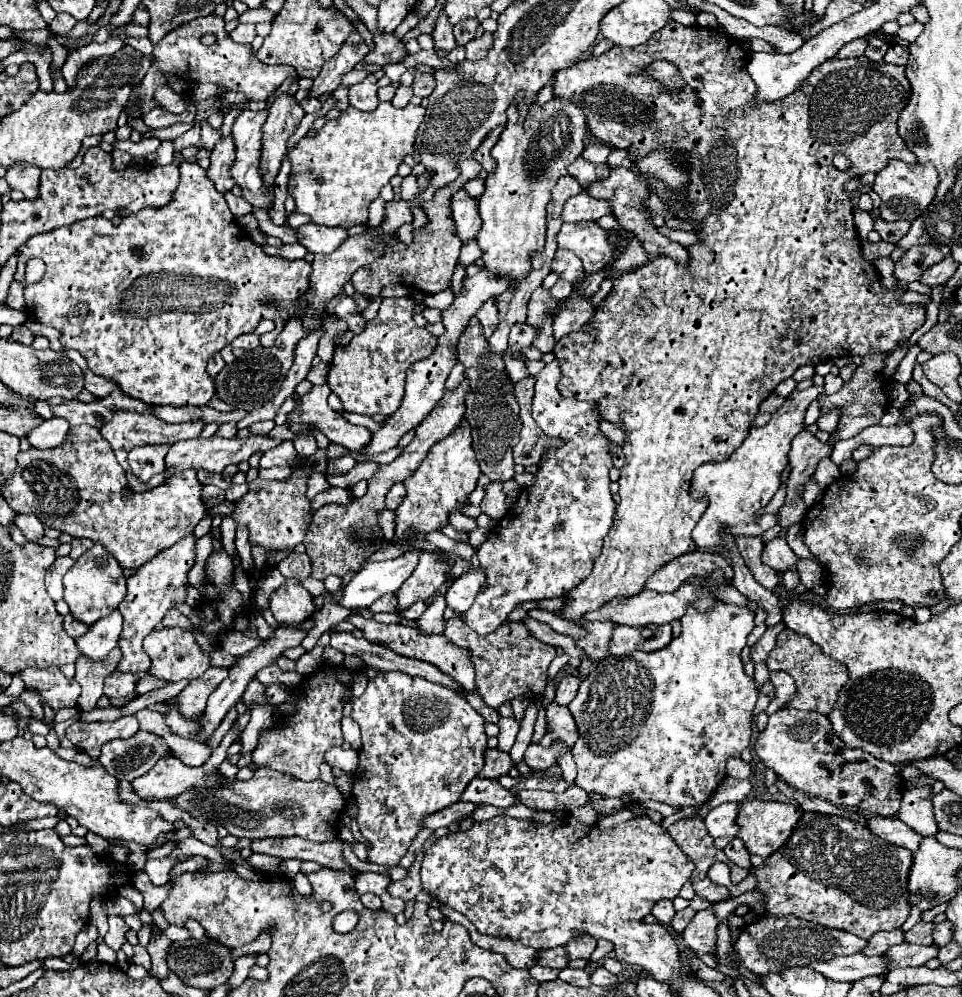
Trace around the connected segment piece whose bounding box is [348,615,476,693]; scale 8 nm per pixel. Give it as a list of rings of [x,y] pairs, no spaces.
[[[348,615],[348,621],[364,631],[364,637],[368,641],[372,639],[380,639],[384,643],[384,647],[392,649],[394,653],[398,655],[404,655],[404,657],[412,657],[412,659],[420,659],[420,661],[426,661],[434,667],[438,667],[442,673],[446,673],[452,681],[458,683],[458,687],[466,693],[474,693],[476,691],[476,683],[474,683],[474,667],[472,667],[472,661],[470,661],[470,651],[464,649],[464,647],[458,647],[454,643],[450,643],[444,635],[432,635],[432,637],[426,637],[426,635],[420,635],[414,627],[404,627],[404,625],[398,625],[398,623],[392,623],[392,625],[386,625],[386,623],[378,623],[378,621],[372,621],[372,619],[364,619],[360,615]]]

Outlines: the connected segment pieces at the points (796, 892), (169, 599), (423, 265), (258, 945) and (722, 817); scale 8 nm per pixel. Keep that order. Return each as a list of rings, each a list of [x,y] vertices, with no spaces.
[[[804,811],[790,839],[766,857],[762,867],[750,867],[750,873],[756,877],[756,889],[764,895],[766,913],[774,917],[794,915],[830,929],[854,933],[862,939],[870,939],[878,931],[900,929],[910,915],[910,903],[906,903],[906,877],[912,851],[896,845],[880,847],[880,841],[882,839],[874,837],[868,827],[862,827],[848,817]]]
[[[194,533],[182,537],[178,543],[172,547],[164,549],[158,553],[150,563],[142,565],[136,569],[132,577],[128,577],[128,593],[120,603],[120,613],[124,617],[124,629],[120,635],[120,649],[122,649],[122,659],[118,663],[120,671],[128,673],[138,673],[140,677],[146,677],[146,669],[150,667],[150,657],[142,649],[142,639],[154,629],[156,623],[162,621],[166,611],[170,611],[174,605],[186,601],[186,587],[188,587],[188,571],[192,569],[196,561],[196,545],[198,537]]]
[[[464,159],[458,163],[458,169],[460,169],[458,181],[438,189],[434,193],[434,197],[422,205],[424,213],[428,215],[428,223],[422,229],[412,231],[412,243],[408,247],[396,235],[390,237],[390,235],[384,235],[382,231],[372,233],[374,239],[386,243],[386,247],[384,247],[384,253],[374,263],[370,263],[370,267],[362,267],[362,269],[358,269],[358,273],[354,273],[352,285],[358,293],[362,293],[366,297],[368,295],[378,297],[380,289],[386,287],[388,283],[400,283],[400,285],[406,285],[410,289],[422,291],[426,295],[440,293],[440,291],[450,287],[450,277],[452,277],[452,271],[458,263],[458,255],[460,255],[460,247],[462,247],[460,237],[454,233],[450,199],[456,191],[460,191],[466,185],[466,181],[476,179],[478,173],[482,171],[482,167],[474,159]]]
[[[266,927],[266,929],[258,935],[258,939],[256,939],[254,943],[248,943],[248,945],[244,945],[244,947],[234,949],[234,955],[240,957],[240,955],[246,955],[246,953],[268,953],[268,949],[270,949],[270,945],[272,945],[272,939],[270,939],[268,929],[270,929],[270,927]]]
[[[730,803],[730,805],[720,805],[710,809],[704,815],[704,825],[712,837],[730,837],[734,839],[738,833],[736,825],[736,815],[738,815],[740,803]]]

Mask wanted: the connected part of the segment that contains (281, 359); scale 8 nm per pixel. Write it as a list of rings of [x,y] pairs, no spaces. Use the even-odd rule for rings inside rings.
[[[294,317],[294,319],[290,319],[286,323],[284,331],[276,337],[272,347],[268,347],[268,349],[266,347],[258,347],[256,351],[246,351],[234,363],[224,365],[224,369],[220,371],[218,381],[216,381],[218,399],[222,399],[224,403],[228,403],[228,405],[232,405],[236,409],[244,409],[244,411],[252,411],[252,409],[264,405],[266,401],[270,401],[278,393],[288,369],[294,363],[294,347],[296,347],[296,343],[300,339],[304,339],[306,335],[308,333],[304,331],[302,321],[298,321],[298,317]]]

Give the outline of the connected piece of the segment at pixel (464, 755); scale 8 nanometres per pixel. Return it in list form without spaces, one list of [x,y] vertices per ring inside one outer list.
[[[402,671],[376,673],[374,679],[368,681],[366,691],[352,701],[350,717],[362,731],[362,749],[358,753],[360,763],[354,773],[352,789],[358,803],[358,827],[360,833],[372,843],[368,861],[394,867],[408,851],[416,833],[422,829],[422,817],[460,801],[462,789],[466,789],[470,779],[474,779],[478,769],[482,769],[488,739],[484,733],[484,719],[470,707],[462,693],[422,677],[410,677]]]

